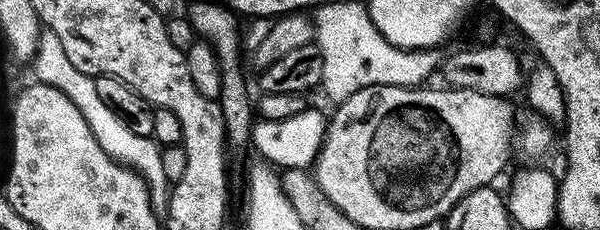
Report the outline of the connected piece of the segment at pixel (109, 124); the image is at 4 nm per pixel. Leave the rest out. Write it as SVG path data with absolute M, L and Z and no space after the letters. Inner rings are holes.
M44 29L40 33L33 65L35 65L36 74L34 77L38 81L65 92L65 96L69 96L69 100L73 100L73 104L77 106L77 112L81 112L81 116L85 116L85 124L89 124L97 144L101 144L101 148L105 148L108 156L113 161L136 170L147 181L147 191L151 194L152 206L166 207L169 183L161 168L159 143L155 141L154 137L146 138L137 132L129 132L125 120L121 120L121 116L117 116L117 112L113 112L113 108L109 108L109 104L105 104L105 100L101 100L101 96L97 96L95 78L90 74L82 74L77 68L73 68L73 64L69 64L69 56L65 56L65 48L61 48L61 40L57 40L57 36L52 30Z

